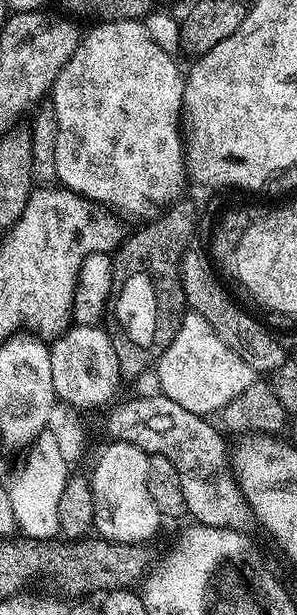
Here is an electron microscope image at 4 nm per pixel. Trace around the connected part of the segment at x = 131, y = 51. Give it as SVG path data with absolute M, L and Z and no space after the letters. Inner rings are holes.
M108 19L107 24L99 24L91 33L80 39L77 50L65 62L61 74L57 74L54 86L51 87L49 99L53 102L57 114L57 174L58 183L71 192L84 196L86 200L94 201L104 209L118 214L120 217L132 216L135 220L150 221L171 207L180 199L183 187L189 181L189 167L185 159L185 140L179 137L179 115L184 115L183 85L185 83L184 69L179 69L176 57L172 53L161 50L153 38L149 38L146 23L138 20Z

